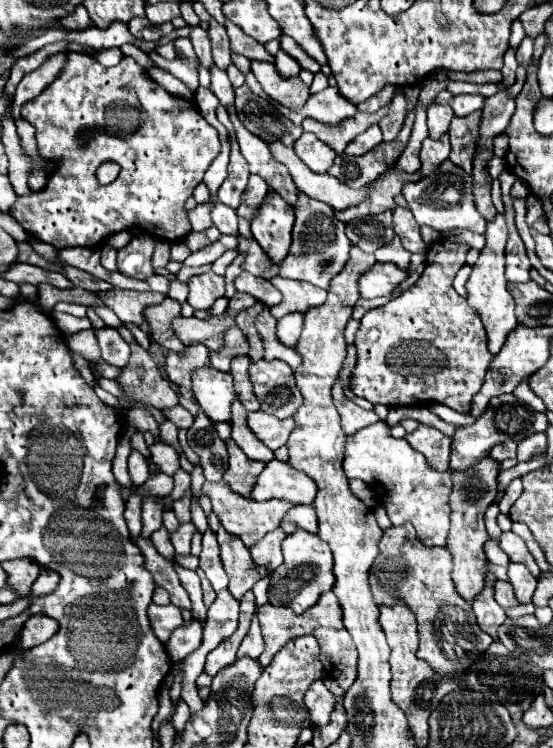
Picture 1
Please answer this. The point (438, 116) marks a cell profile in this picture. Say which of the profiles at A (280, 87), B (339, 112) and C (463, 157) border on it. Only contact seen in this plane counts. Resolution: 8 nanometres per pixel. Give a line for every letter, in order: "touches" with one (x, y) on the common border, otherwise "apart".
A: apart
B: apart
C: touches (450, 123)

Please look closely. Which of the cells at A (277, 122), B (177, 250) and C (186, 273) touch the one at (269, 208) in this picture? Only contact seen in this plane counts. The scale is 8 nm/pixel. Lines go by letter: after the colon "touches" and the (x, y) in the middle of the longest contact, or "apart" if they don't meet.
A: apart
B: apart
C: apart

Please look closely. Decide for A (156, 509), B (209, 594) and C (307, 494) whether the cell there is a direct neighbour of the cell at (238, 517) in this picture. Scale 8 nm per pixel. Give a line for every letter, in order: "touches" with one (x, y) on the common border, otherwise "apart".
A: apart
B: apart
C: touches (270, 498)

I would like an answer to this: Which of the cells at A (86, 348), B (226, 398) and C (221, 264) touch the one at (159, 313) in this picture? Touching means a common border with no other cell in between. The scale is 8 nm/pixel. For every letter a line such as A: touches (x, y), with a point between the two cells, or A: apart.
A: apart
B: apart
C: apart

